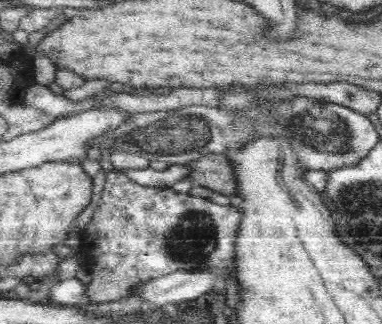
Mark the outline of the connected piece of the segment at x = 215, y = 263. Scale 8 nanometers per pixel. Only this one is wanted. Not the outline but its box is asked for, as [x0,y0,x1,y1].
[85,170,240,304]

